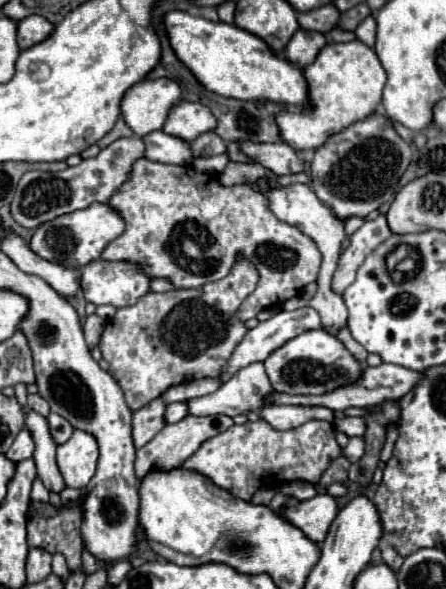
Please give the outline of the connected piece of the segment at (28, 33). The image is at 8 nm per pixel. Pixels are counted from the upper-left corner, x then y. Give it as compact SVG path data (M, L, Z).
M28 16L18 22L18 46L26 50L34 44L44 42L54 32L54 24L42 16Z

